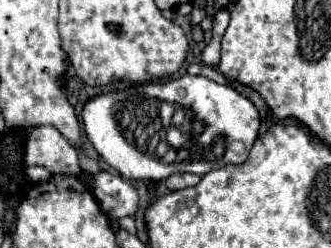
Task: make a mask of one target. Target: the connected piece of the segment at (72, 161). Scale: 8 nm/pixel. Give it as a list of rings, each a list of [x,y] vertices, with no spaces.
[[[34,127],[28,133],[24,147],[26,165],[42,165],[50,173],[80,175],[78,151],[70,145],[56,127]]]

